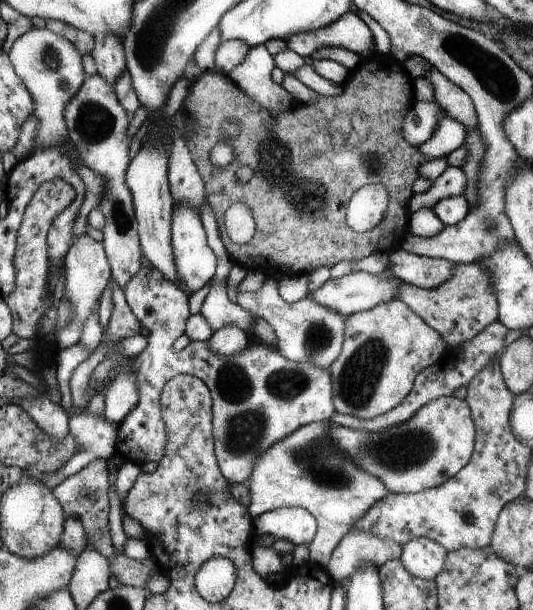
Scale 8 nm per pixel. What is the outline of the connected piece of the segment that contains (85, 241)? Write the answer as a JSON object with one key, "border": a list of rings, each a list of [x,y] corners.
{"border":[[[81,235],[79,239],[75,239],[75,243],[71,245],[71,251],[67,251],[67,257],[65,257],[65,295],[75,303],[75,323],[71,323],[71,327],[67,327],[63,335],[57,335],[57,349],[79,343],[81,321],[87,319],[87,315],[91,315],[91,311],[99,305],[99,295],[107,287],[109,277],[111,277],[111,267],[107,263],[107,253],[103,249],[103,243],[93,241],[87,235]]]}

